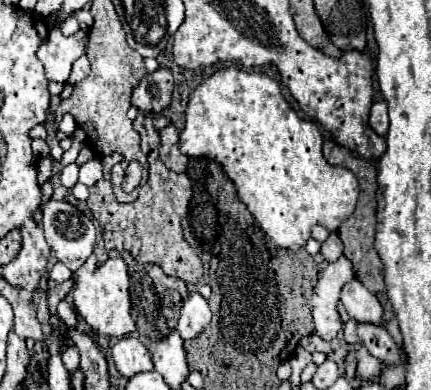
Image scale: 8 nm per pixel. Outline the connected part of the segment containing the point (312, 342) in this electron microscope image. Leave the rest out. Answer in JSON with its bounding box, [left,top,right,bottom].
[300,334,332,354]

